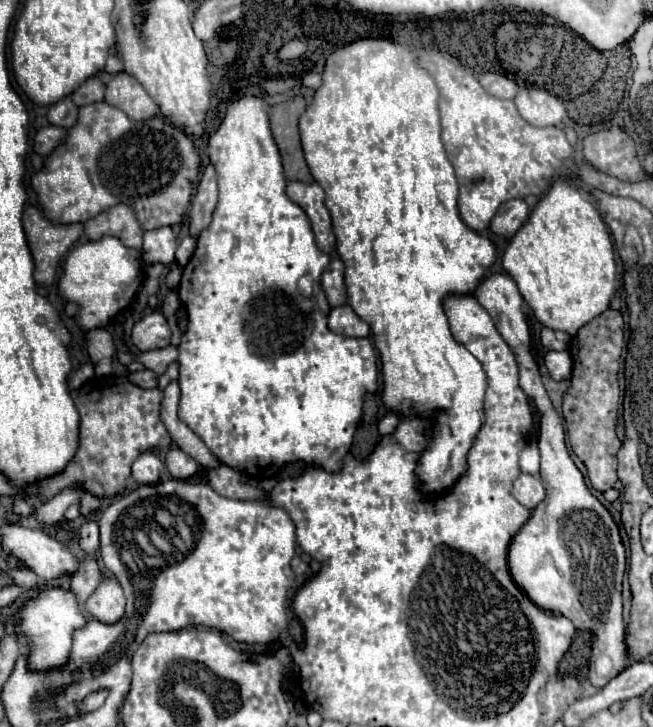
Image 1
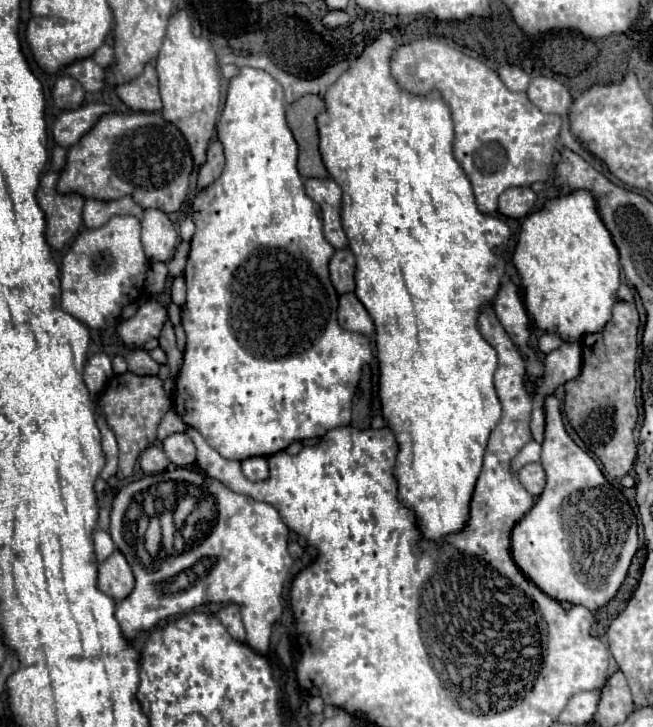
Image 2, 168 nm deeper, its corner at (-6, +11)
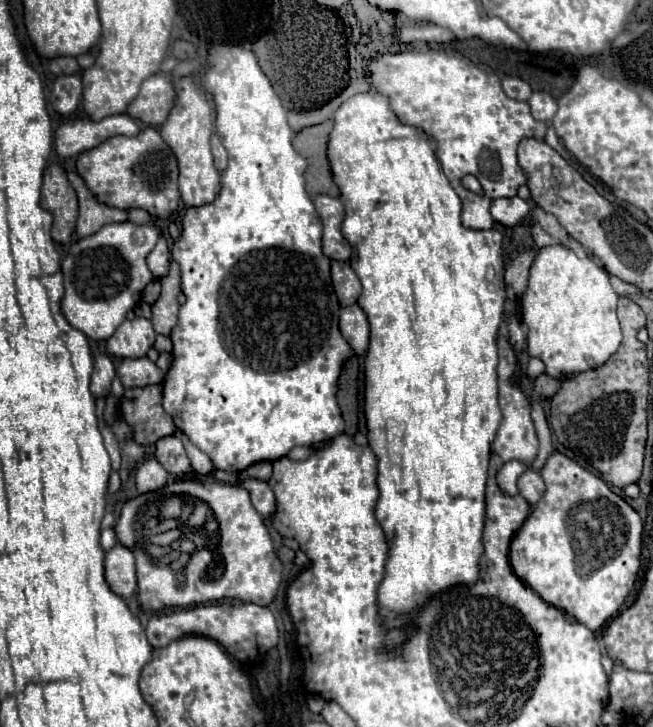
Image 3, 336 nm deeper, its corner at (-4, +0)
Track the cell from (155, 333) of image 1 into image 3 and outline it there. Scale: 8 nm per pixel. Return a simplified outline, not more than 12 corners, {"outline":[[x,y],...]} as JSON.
{"outline":[[146,318],[124,320],[106,350],[118,358],[142,358],[156,332]]}

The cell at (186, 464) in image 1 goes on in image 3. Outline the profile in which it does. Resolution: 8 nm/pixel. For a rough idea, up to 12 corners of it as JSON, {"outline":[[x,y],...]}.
{"outline":[[176,436],[156,442],[156,460],[170,474],[192,470]]}

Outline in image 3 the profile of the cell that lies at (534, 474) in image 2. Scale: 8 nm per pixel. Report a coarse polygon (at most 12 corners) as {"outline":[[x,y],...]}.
{"outline":[[532,468],[518,480],[518,492],[534,506],[544,496],[544,482]]}

